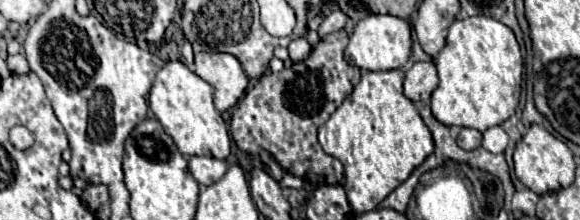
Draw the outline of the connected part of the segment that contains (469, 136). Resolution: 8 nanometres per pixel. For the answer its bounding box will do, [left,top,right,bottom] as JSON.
[457,127,483,151]

